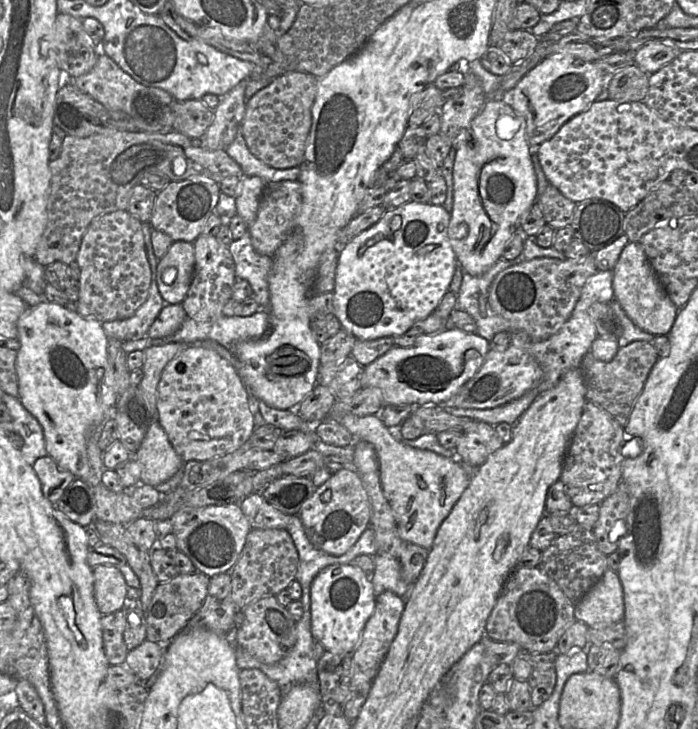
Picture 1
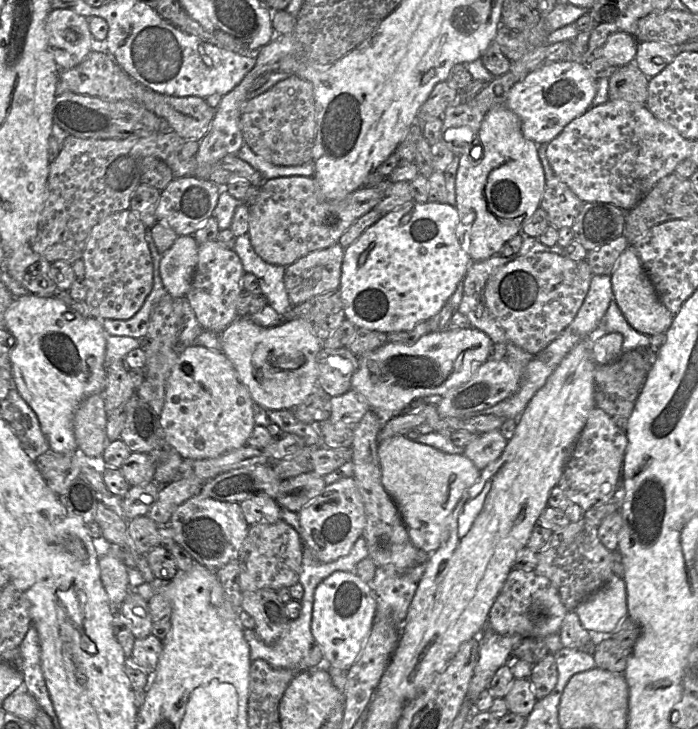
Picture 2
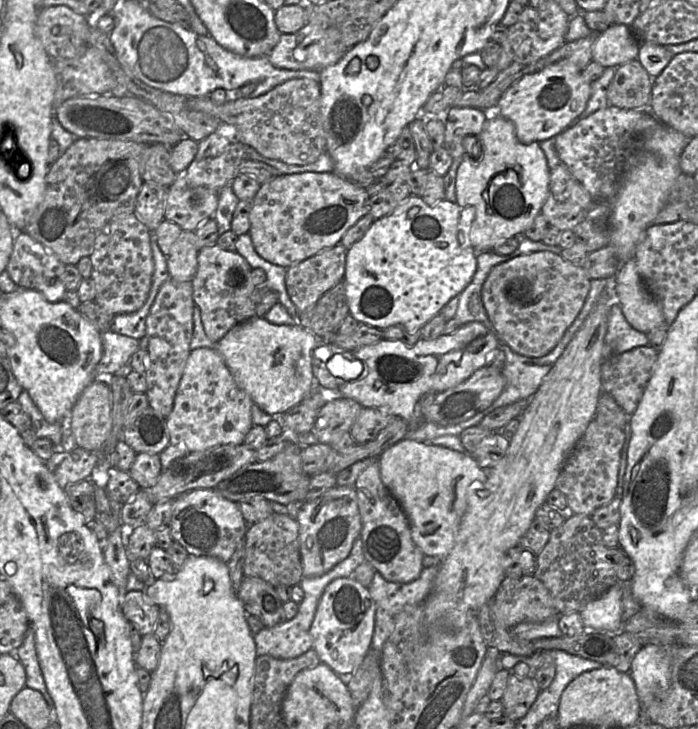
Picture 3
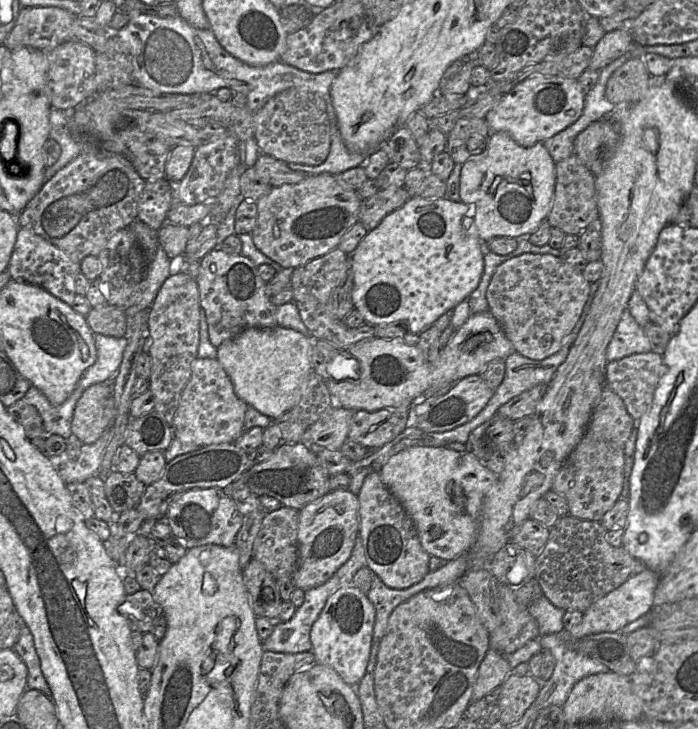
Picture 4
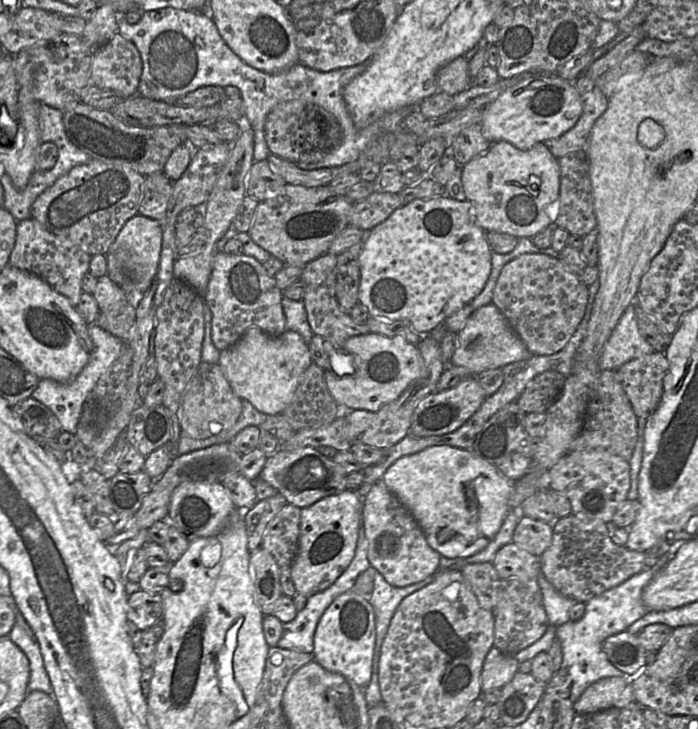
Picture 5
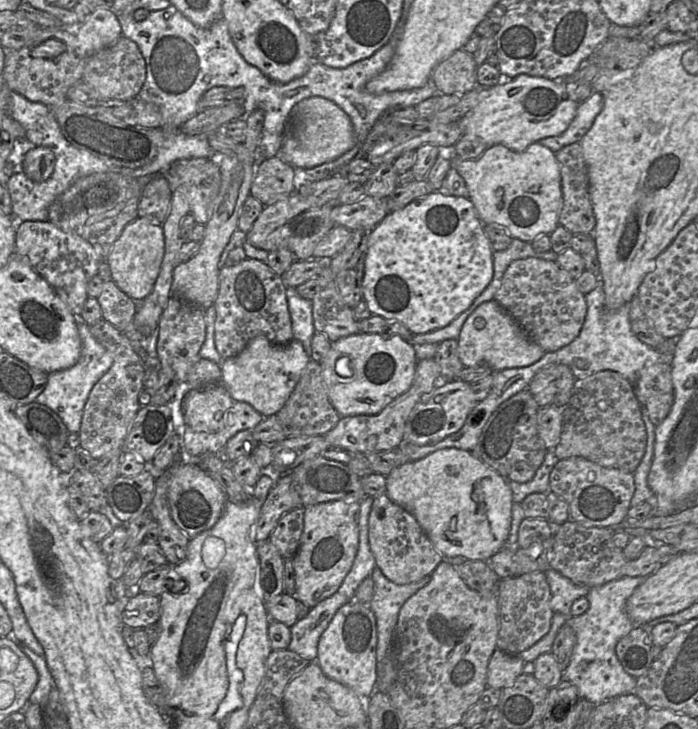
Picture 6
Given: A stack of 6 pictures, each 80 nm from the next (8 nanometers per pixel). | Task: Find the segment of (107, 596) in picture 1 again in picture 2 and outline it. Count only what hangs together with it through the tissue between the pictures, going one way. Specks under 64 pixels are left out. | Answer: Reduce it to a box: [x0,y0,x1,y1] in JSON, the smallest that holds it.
[98,554,129,604]

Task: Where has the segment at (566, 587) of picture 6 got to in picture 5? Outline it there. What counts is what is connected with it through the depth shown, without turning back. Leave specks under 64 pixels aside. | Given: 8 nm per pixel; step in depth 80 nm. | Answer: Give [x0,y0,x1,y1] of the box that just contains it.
[537,573,577,626]

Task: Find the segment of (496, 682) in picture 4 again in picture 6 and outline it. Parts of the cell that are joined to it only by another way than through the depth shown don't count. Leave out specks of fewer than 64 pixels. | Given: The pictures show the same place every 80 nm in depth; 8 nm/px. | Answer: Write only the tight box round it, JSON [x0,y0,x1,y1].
[487,649,525,689]

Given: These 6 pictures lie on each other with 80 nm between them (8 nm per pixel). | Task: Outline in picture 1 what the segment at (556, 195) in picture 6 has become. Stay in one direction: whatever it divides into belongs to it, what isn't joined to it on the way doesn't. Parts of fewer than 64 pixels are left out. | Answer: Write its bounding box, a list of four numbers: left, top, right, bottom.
[448,100,537,276]

